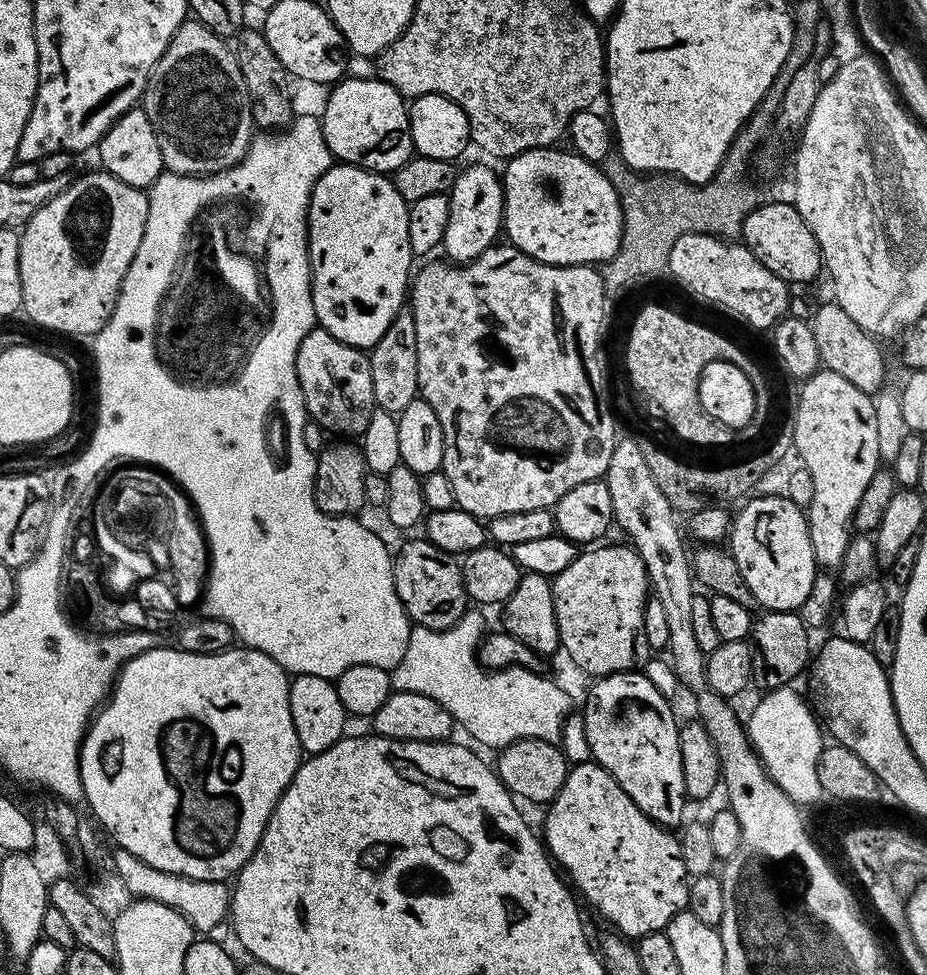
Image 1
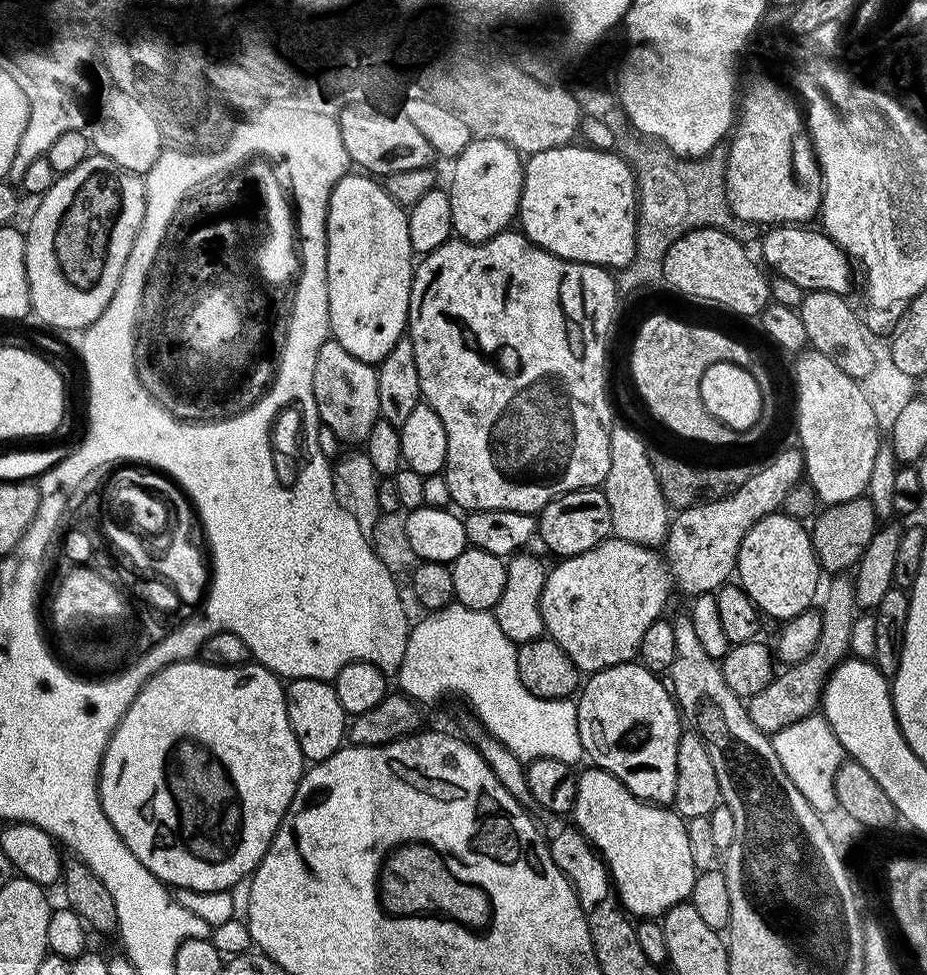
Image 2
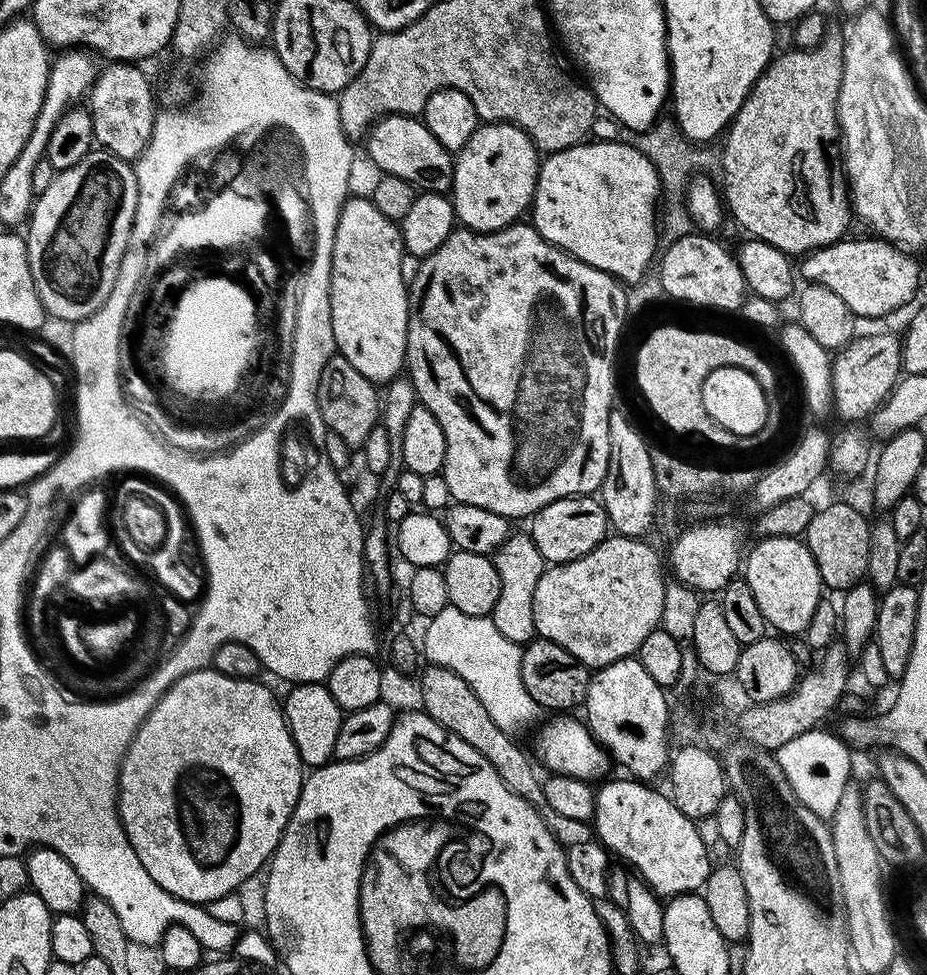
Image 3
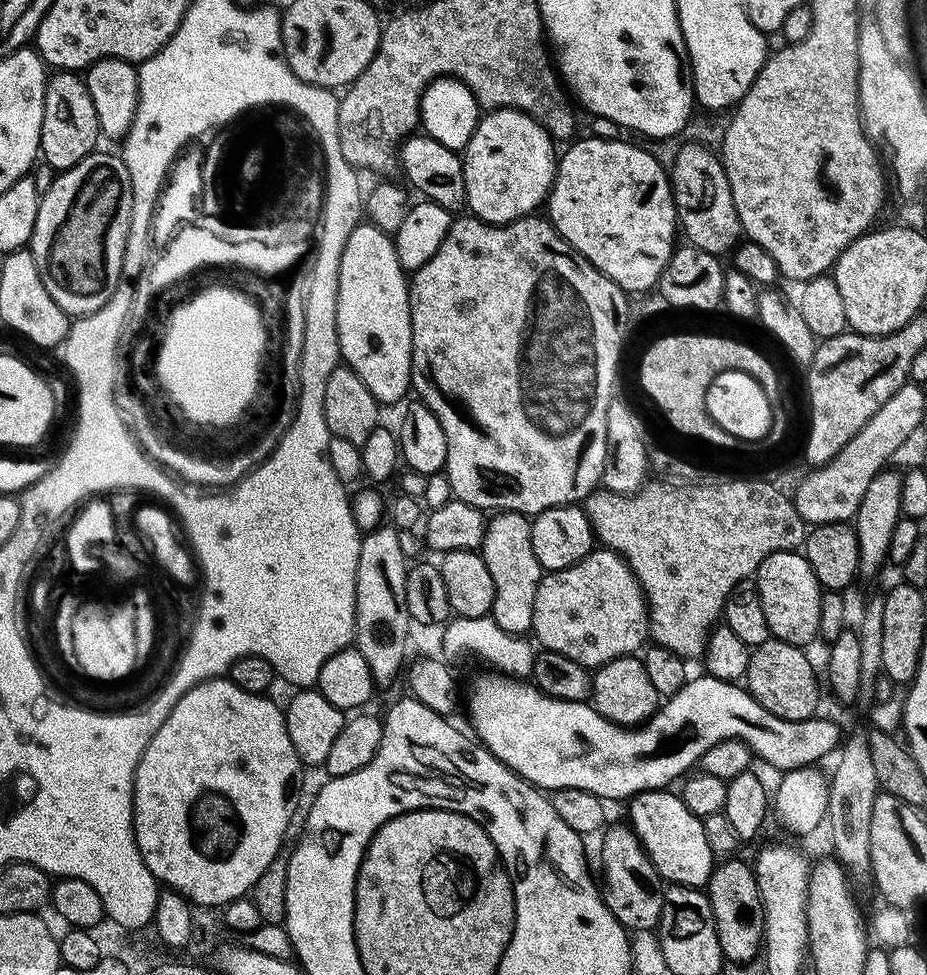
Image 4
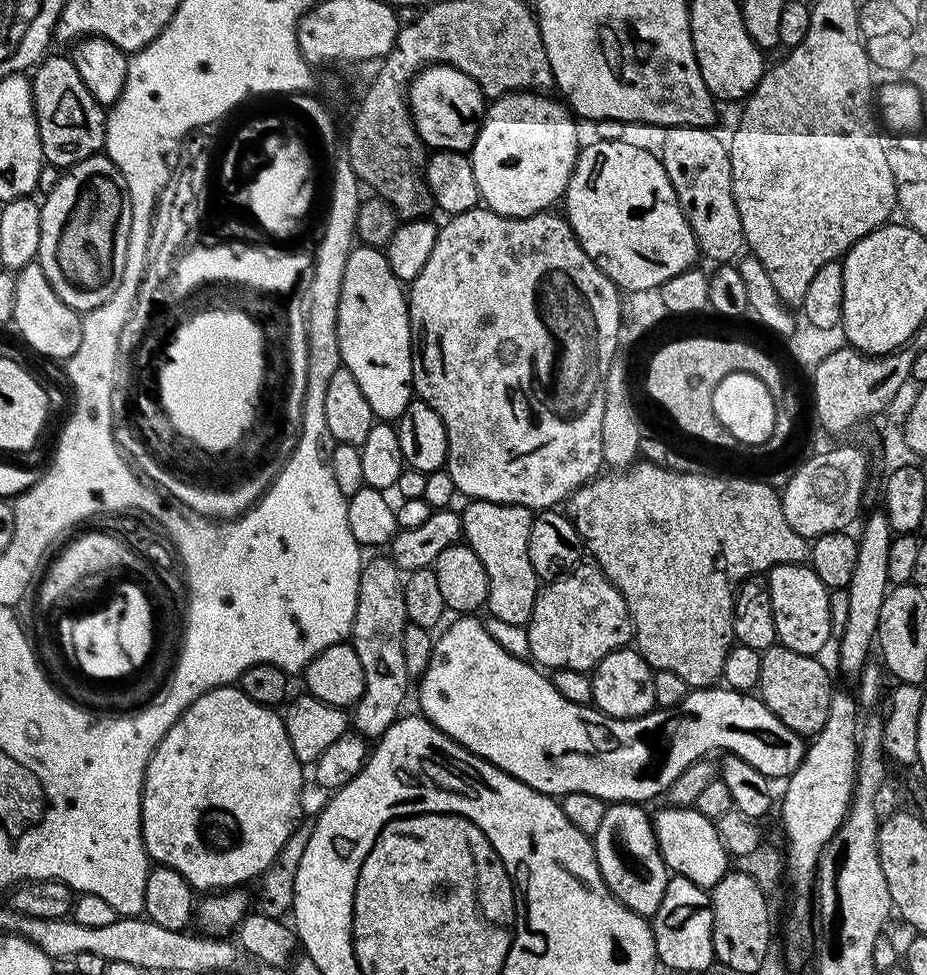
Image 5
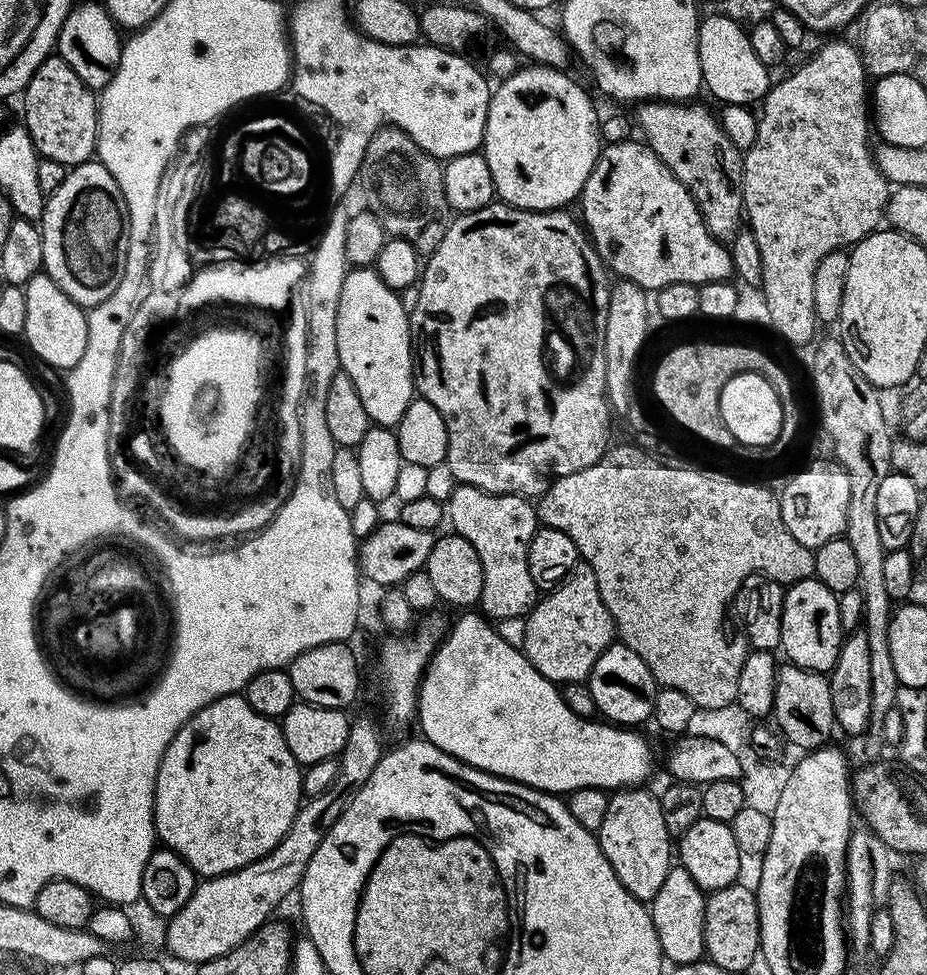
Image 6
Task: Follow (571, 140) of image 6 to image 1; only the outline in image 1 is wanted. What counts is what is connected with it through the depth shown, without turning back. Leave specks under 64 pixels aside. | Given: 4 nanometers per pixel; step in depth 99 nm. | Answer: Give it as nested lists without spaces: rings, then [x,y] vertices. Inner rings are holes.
[[[472,164],[457,175],[452,191],[447,193],[450,206],[448,229],[444,244],[452,252],[460,252],[459,259],[467,262],[483,254],[497,243],[504,223],[504,185],[501,177],[484,164]]]

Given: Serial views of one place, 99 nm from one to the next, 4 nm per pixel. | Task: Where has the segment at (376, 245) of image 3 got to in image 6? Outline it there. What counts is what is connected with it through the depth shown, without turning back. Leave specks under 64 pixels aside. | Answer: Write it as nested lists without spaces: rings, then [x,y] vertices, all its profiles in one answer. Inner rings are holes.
[[[349,270],[344,277],[336,319],[338,358],[341,369],[350,374],[350,382],[358,389],[358,398],[362,398],[362,406],[366,406],[369,421],[381,428],[395,429],[414,398],[410,312],[392,288],[384,288],[384,296],[368,297],[367,292],[377,284],[375,275],[360,270]]]

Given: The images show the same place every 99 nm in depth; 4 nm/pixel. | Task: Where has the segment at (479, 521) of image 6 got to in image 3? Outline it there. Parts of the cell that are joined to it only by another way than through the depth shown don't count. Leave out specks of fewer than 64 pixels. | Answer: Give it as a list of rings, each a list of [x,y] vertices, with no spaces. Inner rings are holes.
[[[513,531],[509,534],[506,542],[502,542],[502,546],[494,553],[494,559],[500,579],[500,593],[490,619],[504,637],[510,638],[510,642],[523,646],[537,639],[534,626],[534,586],[538,586],[538,578],[542,578],[546,562],[542,554],[538,554],[538,546],[534,546],[527,531]]]

